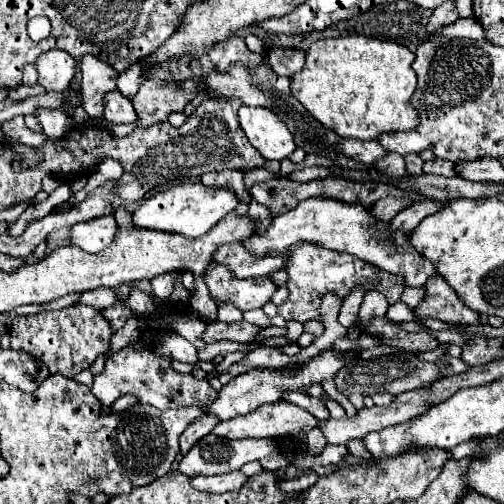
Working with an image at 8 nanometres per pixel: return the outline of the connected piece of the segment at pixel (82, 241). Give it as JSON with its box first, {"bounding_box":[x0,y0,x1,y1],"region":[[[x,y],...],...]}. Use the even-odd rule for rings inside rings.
{"bounding_box":[70,214,120,254],"region":[[[110,214],[110,216],[94,218],[94,220],[72,226],[70,240],[72,240],[74,246],[78,246],[78,248],[82,248],[86,252],[98,254],[98,252],[106,250],[114,242],[118,230],[120,228],[118,228],[114,216]]]}

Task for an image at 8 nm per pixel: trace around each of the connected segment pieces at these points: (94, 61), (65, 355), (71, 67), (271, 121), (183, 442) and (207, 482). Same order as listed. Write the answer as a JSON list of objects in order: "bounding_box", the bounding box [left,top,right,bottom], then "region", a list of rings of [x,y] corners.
[{"bounding_box":[80,56,118,118],"region":[[[82,56],[80,60],[80,70],[82,70],[82,106],[88,112],[90,118],[102,118],[104,116],[104,96],[116,88],[116,78],[118,70],[98,58],[98,56]]]},{"bounding_box":[10,304,112,378],"region":[[[74,304],[64,310],[56,312],[38,312],[32,316],[18,316],[10,324],[10,348],[12,350],[26,350],[32,356],[40,358],[50,374],[64,374],[74,378],[78,372],[86,370],[96,356],[104,354],[110,346],[112,326],[110,322],[94,308],[86,304]]]},{"bounding_box":[36,50,78,92],"region":[[[48,50],[36,60],[38,68],[38,84],[42,84],[46,90],[62,92],[70,86],[74,80],[78,62],[66,52],[66,50]]]},{"bounding_box":[238,106,296,160],"region":[[[242,106],[238,110],[238,120],[248,142],[264,158],[284,160],[296,150],[290,130],[282,120],[278,120],[278,116],[270,108]]]},{"bounding_box":[180,414,218,454],"region":[[[204,414],[202,418],[194,420],[190,424],[190,428],[186,428],[186,432],[180,436],[180,450],[182,450],[182,454],[186,454],[202,436],[206,436],[208,432],[212,432],[216,424],[218,424],[218,418],[214,414],[212,416]]]},{"bounding_box":[190,472,246,494],"region":[[[228,472],[228,474],[218,474],[218,476],[194,476],[190,478],[190,486],[202,492],[212,492],[212,494],[224,494],[230,490],[242,488],[246,482],[246,476],[242,472]]]}]

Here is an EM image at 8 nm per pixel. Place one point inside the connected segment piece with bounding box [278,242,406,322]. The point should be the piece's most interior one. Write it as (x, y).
(312, 270)

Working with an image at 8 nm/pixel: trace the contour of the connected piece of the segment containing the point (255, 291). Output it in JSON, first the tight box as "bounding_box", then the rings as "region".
{"bounding_box":[204,262,278,310],"region":[[[212,262],[204,272],[204,282],[210,290],[210,298],[216,304],[234,304],[238,310],[262,308],[270,302],[272,294],[278,290],[270,276],[262,278],[236,278],[226,264]]]}

